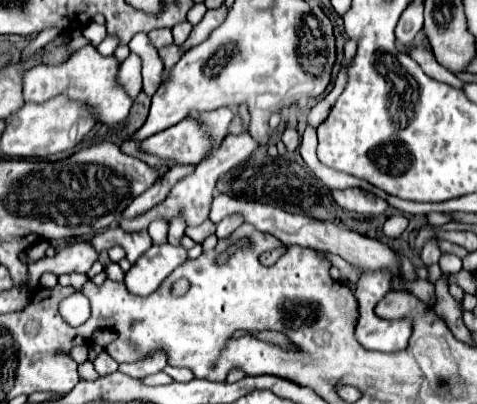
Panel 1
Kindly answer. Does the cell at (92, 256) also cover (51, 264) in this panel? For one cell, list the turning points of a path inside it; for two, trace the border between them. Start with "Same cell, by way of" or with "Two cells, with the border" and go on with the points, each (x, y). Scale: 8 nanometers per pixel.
Same cell, by way of (71, 262)

